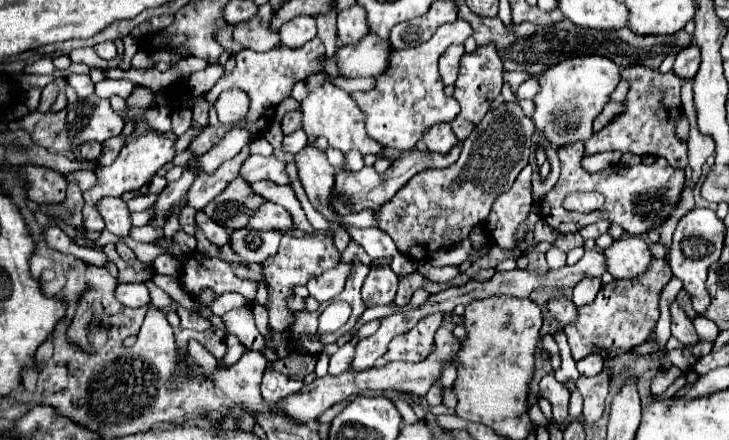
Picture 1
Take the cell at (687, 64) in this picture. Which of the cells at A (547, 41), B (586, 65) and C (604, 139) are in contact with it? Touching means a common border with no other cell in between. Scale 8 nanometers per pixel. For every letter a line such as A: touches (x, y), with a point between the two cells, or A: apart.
A: touches (685, 48)
B: apart
C: touches (676, 75)

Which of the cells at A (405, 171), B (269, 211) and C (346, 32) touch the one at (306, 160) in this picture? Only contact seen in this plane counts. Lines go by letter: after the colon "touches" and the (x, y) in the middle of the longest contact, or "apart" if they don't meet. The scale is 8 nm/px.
A: touches (329, 198)
B: apart
C: apart

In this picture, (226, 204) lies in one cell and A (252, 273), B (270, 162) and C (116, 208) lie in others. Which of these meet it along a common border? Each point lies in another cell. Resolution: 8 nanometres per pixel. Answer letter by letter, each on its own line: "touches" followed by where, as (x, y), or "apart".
A: apart
B: touches (243, 178)
C: apart

